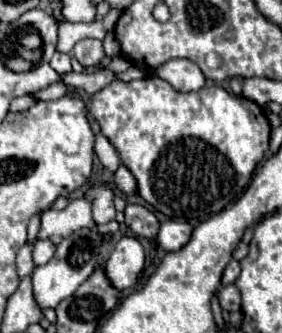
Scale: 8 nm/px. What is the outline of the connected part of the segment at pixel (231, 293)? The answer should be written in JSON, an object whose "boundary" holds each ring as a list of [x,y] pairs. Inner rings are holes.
{"boundary":[[[230,284],[230,286],[224,286],[220,292],[218,292],[218,300],[220,300],[220,306],[224,308],[224,310],[228,310],[228,312],[236,312],[236,310],[240,310],[240,290],[234,286],[234,284]]]}

